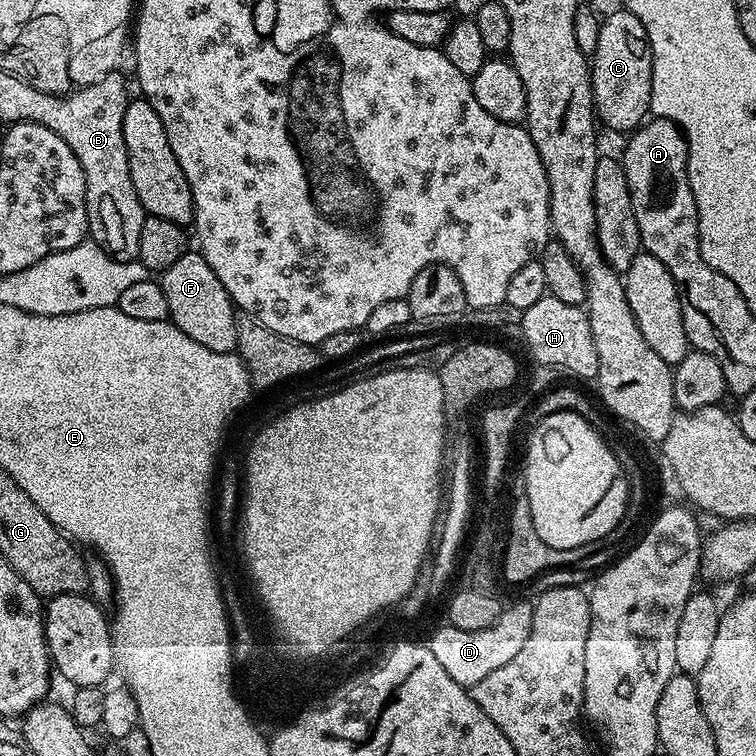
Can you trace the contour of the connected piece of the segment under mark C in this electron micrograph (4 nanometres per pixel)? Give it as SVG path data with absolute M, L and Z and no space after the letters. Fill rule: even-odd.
M621 10L621 12L610 13L608 17L605 15L603 19L601 19L600 29L598 30L598 46L590 54L590 75L592 77L592 107L597 121L599 121L603 127L605 124L606 127L613 128L616 132L628 134L639 128L641 124L645 123L652 102L652 48L648 45L648 35L642 26L642 22L638 22L638 18L634 13L627 10Z

